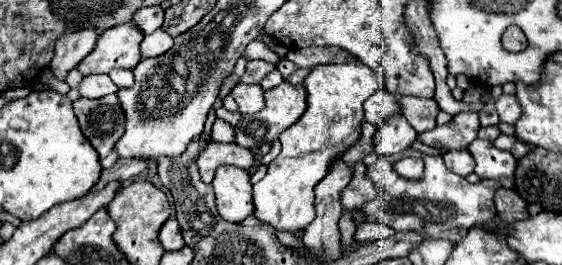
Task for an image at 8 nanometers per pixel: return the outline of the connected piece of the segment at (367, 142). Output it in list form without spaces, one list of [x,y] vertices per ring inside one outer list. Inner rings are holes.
[[[362,122],[362,134],[358,138],[358,142],[354,146],[350,146],[344,154],[342,160],[352,166],[354,162],[362,160],[366,154],[370,154],[374,150],[374,134],[376,134],[376,126],[372,126],[370,122]]]

